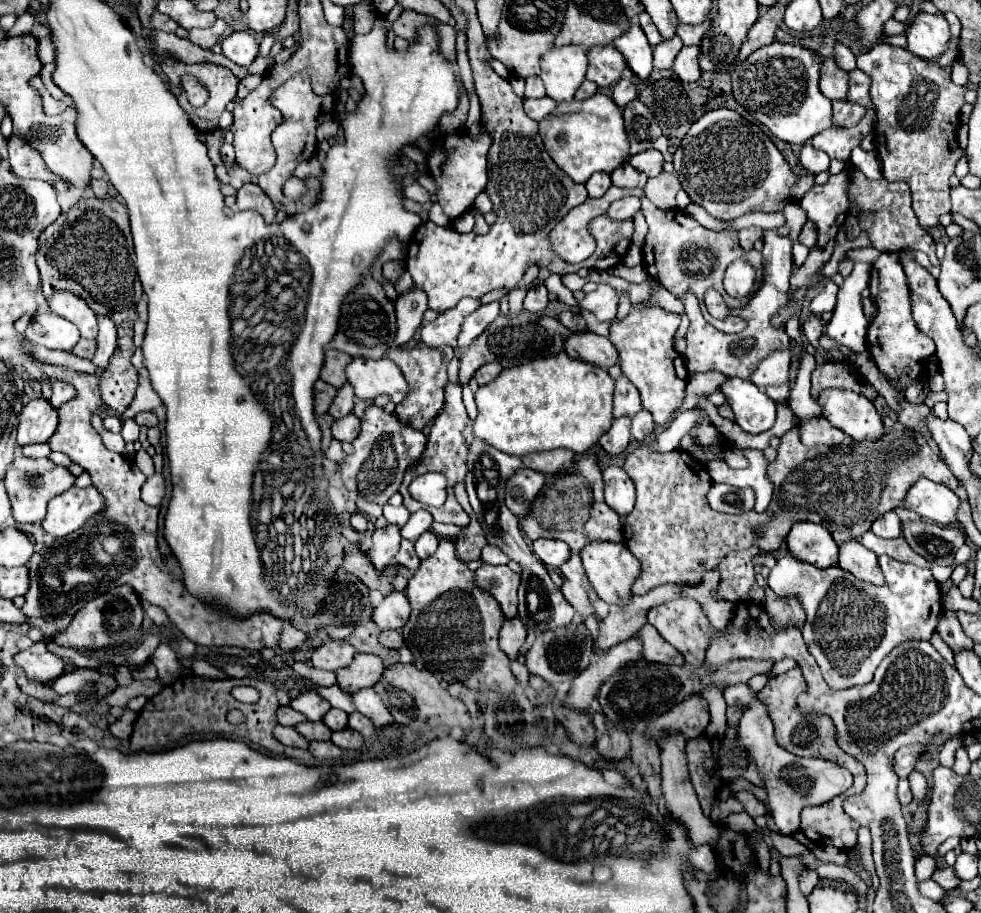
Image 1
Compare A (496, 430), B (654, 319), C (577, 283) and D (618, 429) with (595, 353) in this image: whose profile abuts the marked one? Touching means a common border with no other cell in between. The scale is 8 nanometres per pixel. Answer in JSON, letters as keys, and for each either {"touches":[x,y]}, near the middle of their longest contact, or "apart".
{"A":{"touches":[584,362]},"B":{"touches":[615,348]},"C":"apart","D":"apart"}

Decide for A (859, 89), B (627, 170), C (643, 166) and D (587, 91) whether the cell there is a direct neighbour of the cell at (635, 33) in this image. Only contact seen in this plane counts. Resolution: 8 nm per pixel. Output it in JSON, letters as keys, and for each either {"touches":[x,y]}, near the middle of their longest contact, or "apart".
{"A":"apart","B":"apart","C":"apart","D":"apart"}

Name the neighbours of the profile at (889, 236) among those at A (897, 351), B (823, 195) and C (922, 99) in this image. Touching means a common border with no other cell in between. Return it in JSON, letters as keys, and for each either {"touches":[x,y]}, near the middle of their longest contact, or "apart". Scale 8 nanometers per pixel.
{"A":{"touches":[890,250]},"B":{"touches":[847,185]},"C":{"touches":[911,198]}}

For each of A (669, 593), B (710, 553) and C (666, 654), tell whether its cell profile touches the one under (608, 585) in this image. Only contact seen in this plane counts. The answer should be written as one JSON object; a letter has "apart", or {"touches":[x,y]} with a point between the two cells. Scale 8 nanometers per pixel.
{"A":{"touches":[622,605]},"B":{"touches":[638,561]},"C":"apart"}

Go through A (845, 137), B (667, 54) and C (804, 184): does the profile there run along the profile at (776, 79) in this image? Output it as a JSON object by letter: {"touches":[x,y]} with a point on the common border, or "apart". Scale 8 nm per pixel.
{"A":{"touches":[820,132]},"B":"apart","C":"apart"}

